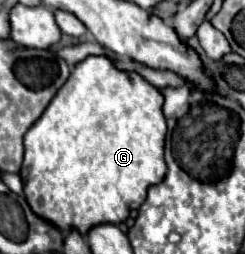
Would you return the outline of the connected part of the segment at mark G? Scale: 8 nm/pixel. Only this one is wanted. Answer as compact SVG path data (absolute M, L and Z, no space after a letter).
M90 56L76 64L66 84L24 136L20 178L24 182L24 196L30 208L34 208L42 220L50 220L56 228L64 232L78 228L82 236L86 236L92 226L124 222L130 210L140 208L142 200L146 200L148 188L166 176L166 120L162 104L164 98L158 88L138 74L114 68L114 64L104 56Z

